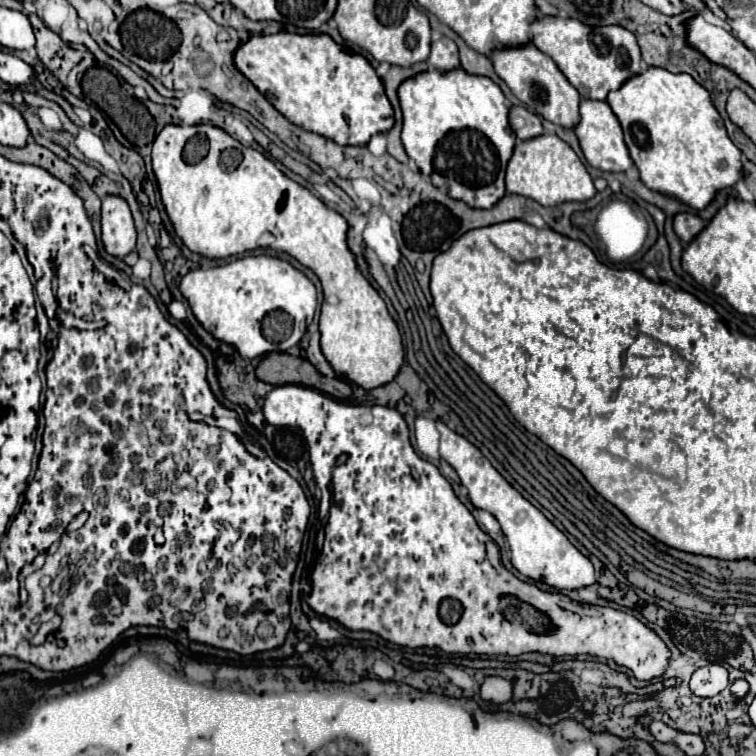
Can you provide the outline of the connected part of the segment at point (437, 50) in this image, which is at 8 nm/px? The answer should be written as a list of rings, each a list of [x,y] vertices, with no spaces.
[[[440,37],[438,41],[432,41],[432,51],[428,57],[428,65],[440,71],[450,71],[460,67],[458,63],[458,47],[452,39],[448,37]]]

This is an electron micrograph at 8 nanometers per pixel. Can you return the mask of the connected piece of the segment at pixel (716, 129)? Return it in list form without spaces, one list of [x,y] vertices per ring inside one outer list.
[[[648,67],[646,71],[626,79],[620,89],[610,91],[608,105],[612,107],[614,115],[622,125],[630,157],[636,169],[640,171],[640,179],[648,189],[678,197],[692,209],[704,209],[718,189],[730,187],[742,177],[740,175],[742,153],[728,139],[726,127],[712,103],[710,93],[700,83],[696,83],[692,75],[688,73],[674,75],[662,67]]]

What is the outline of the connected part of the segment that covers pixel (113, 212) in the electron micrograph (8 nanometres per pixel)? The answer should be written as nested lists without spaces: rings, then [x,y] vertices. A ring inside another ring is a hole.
[[[108,195],[104,207],[104,249],[114,257],[124,257],[136,247],[136,229],[130,207],[124,199]]]

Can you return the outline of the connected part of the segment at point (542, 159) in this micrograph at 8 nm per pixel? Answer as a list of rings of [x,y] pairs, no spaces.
[[[542,133],[538,137],[516,141],[514,153],[506,167],[506,191],[522,197],[530,197],[544,207],[552,207],[564,201],[586,201],[596,195],[596,187],[586,167],[558,135]]]

